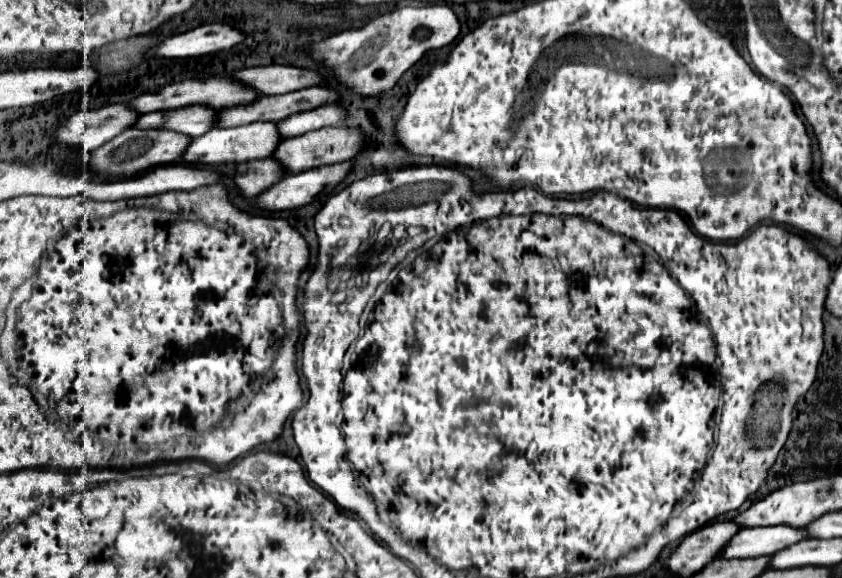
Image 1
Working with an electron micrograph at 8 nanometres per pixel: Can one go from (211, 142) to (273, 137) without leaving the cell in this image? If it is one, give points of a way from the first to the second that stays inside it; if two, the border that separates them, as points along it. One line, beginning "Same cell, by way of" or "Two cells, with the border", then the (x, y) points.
Same cell, by way of (232, 132)

